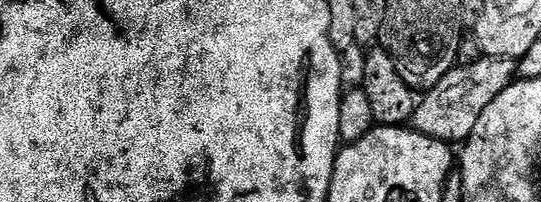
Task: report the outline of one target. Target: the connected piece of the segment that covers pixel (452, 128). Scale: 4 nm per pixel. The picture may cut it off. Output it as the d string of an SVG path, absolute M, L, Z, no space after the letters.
M479 58L474 65L455 66L448 75L440 78L435 88L429 89L426 96L417 101L412 127L416 132L423 132L433 140L447 142L465 142L469 140L480 114L503 92L507 86L515 83L516 64L513 60Z

